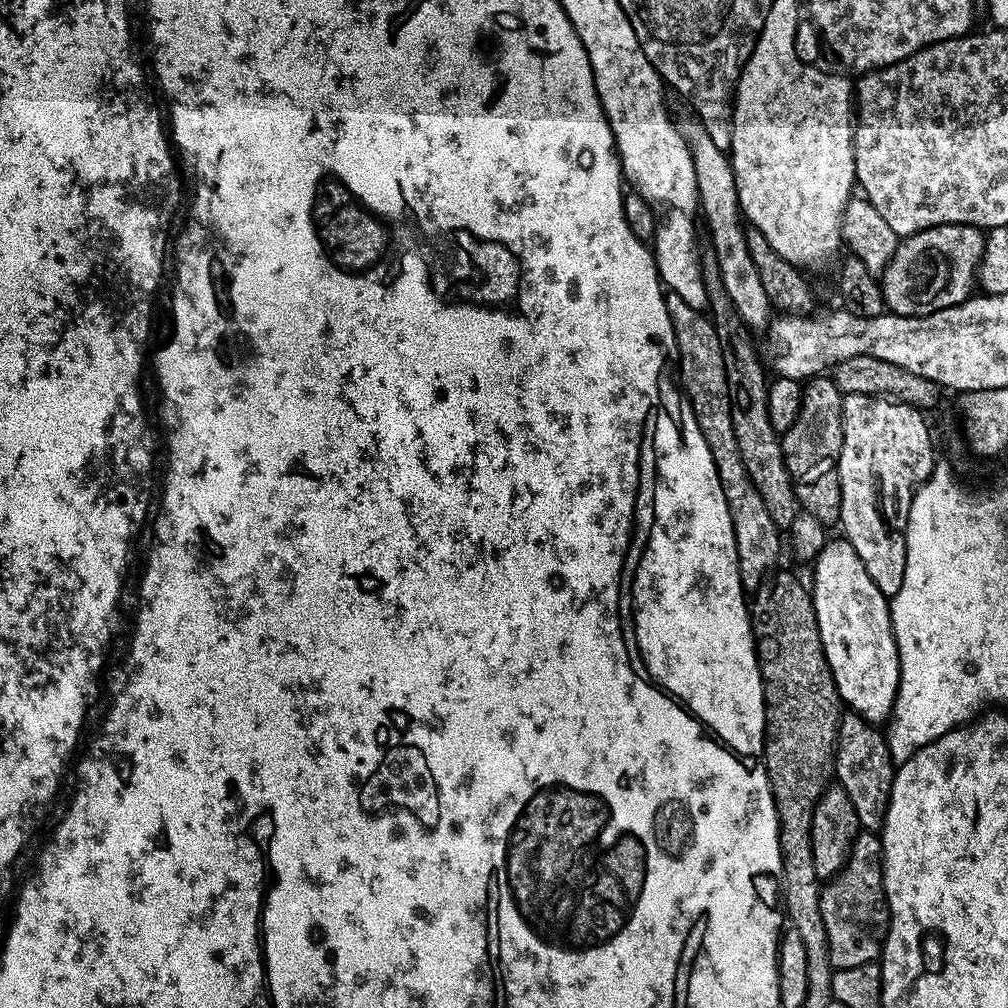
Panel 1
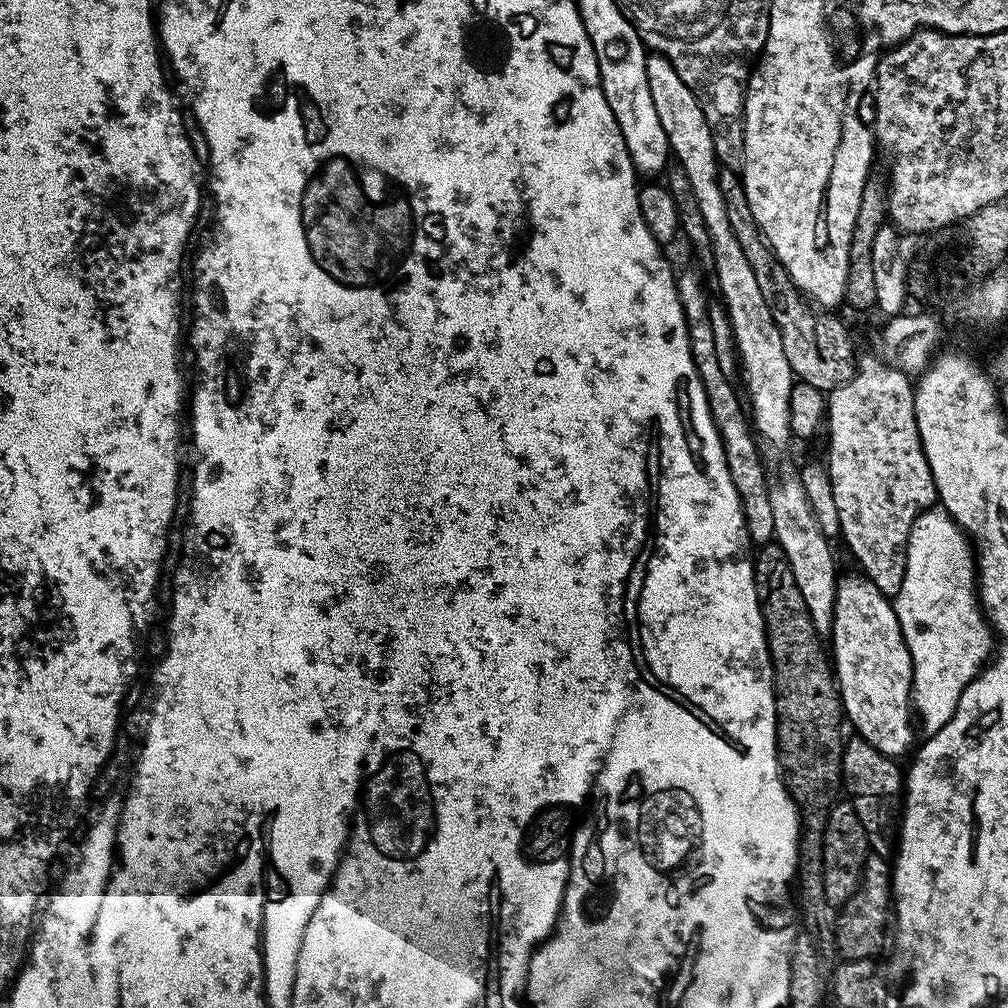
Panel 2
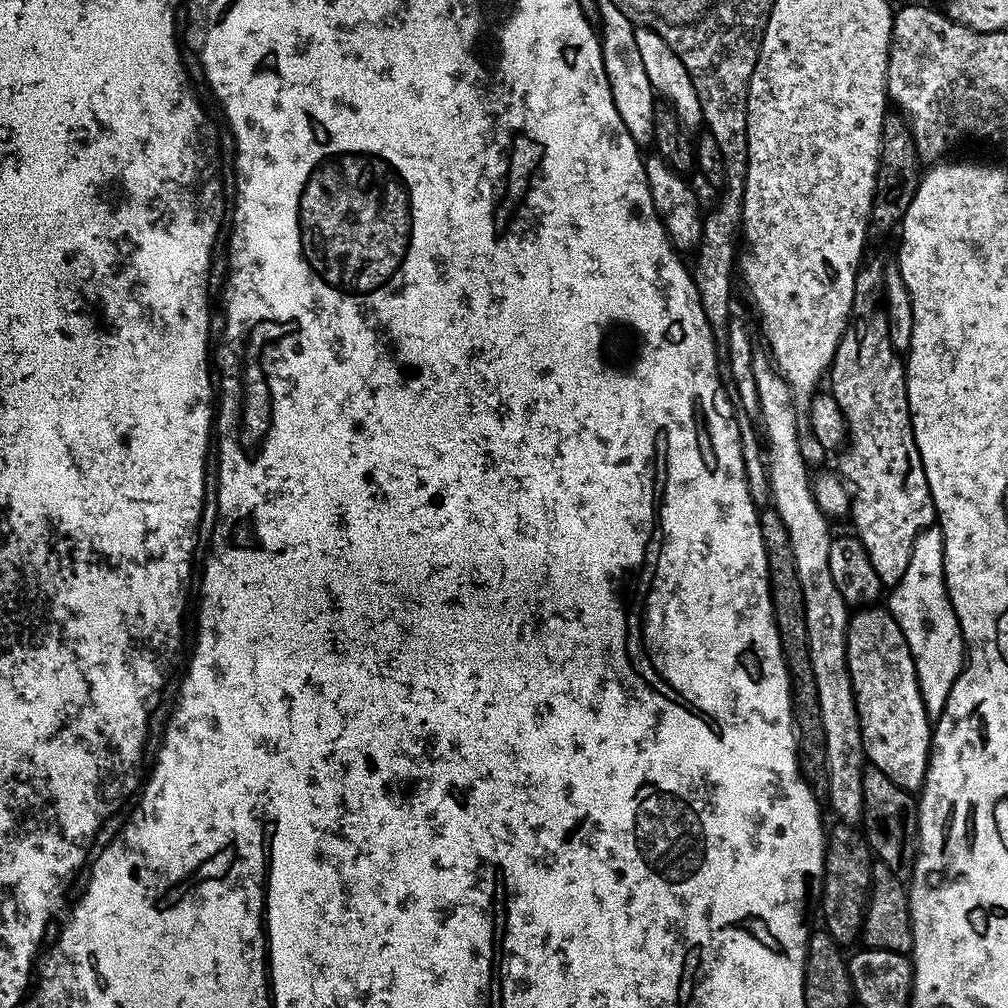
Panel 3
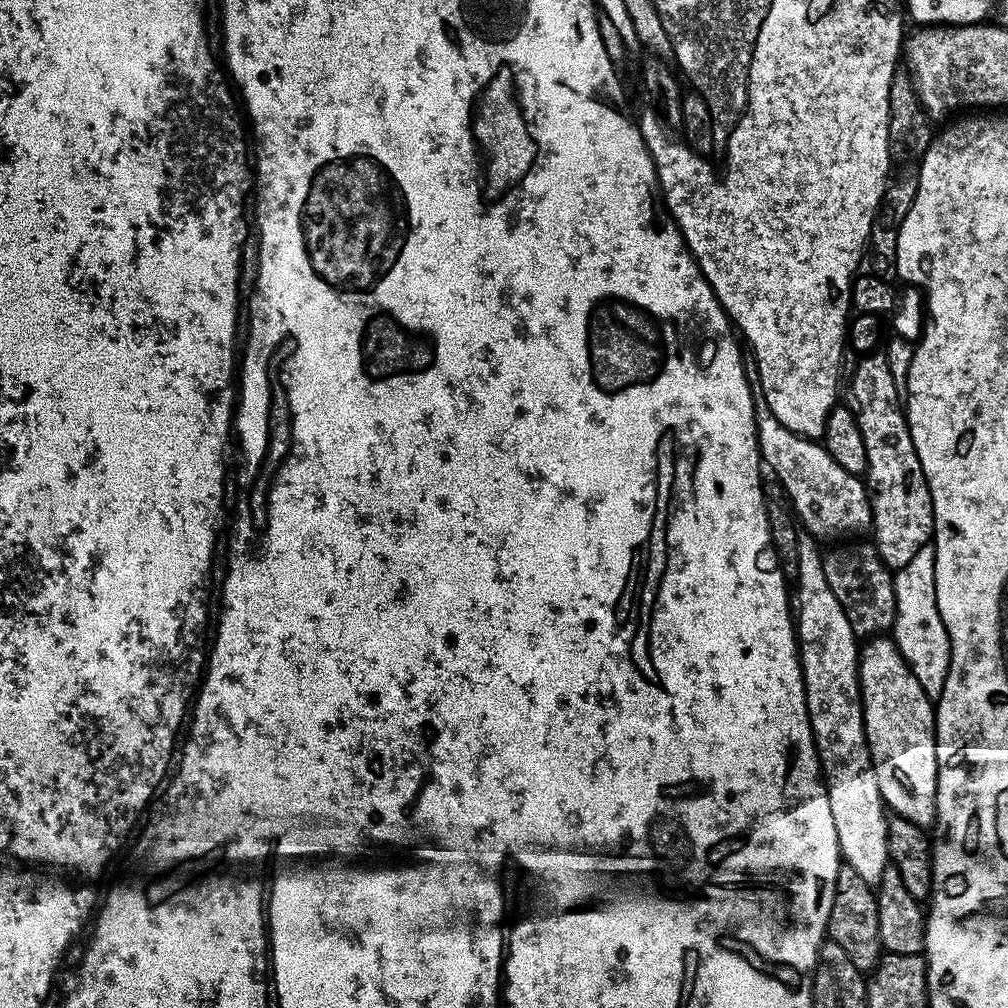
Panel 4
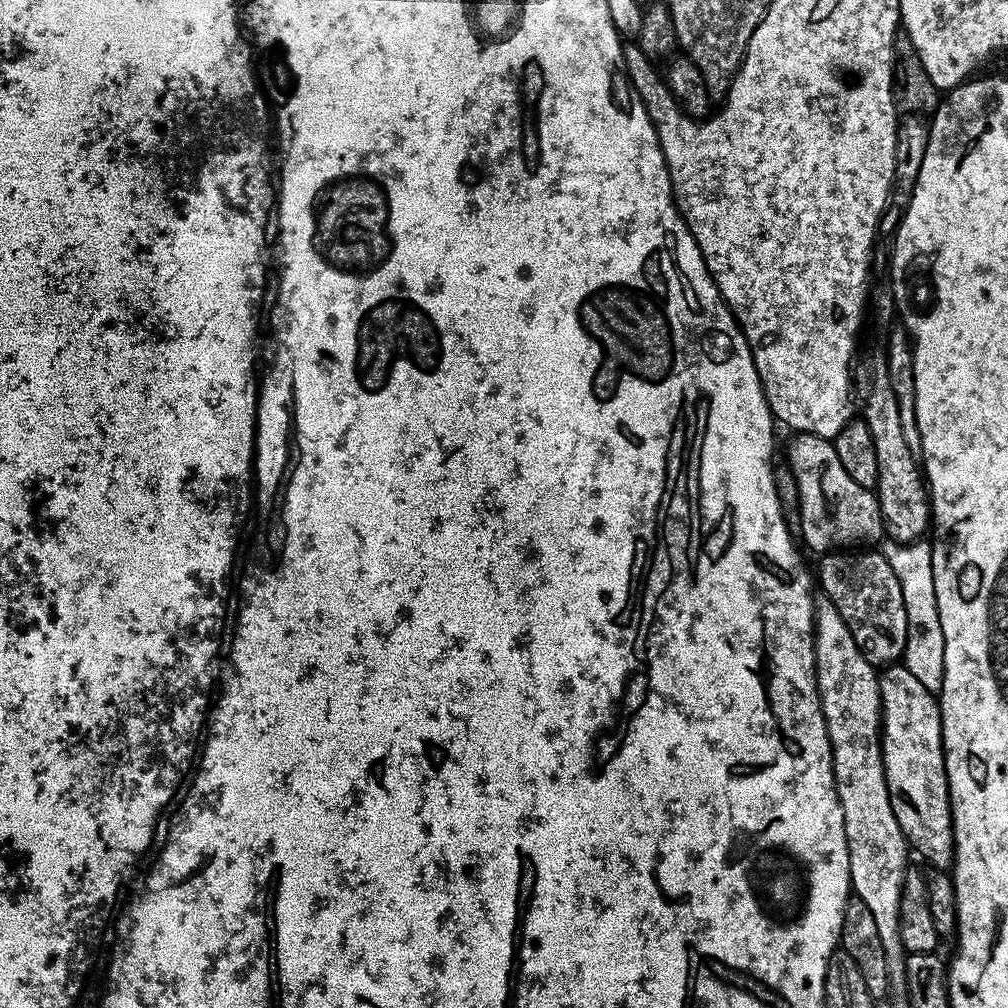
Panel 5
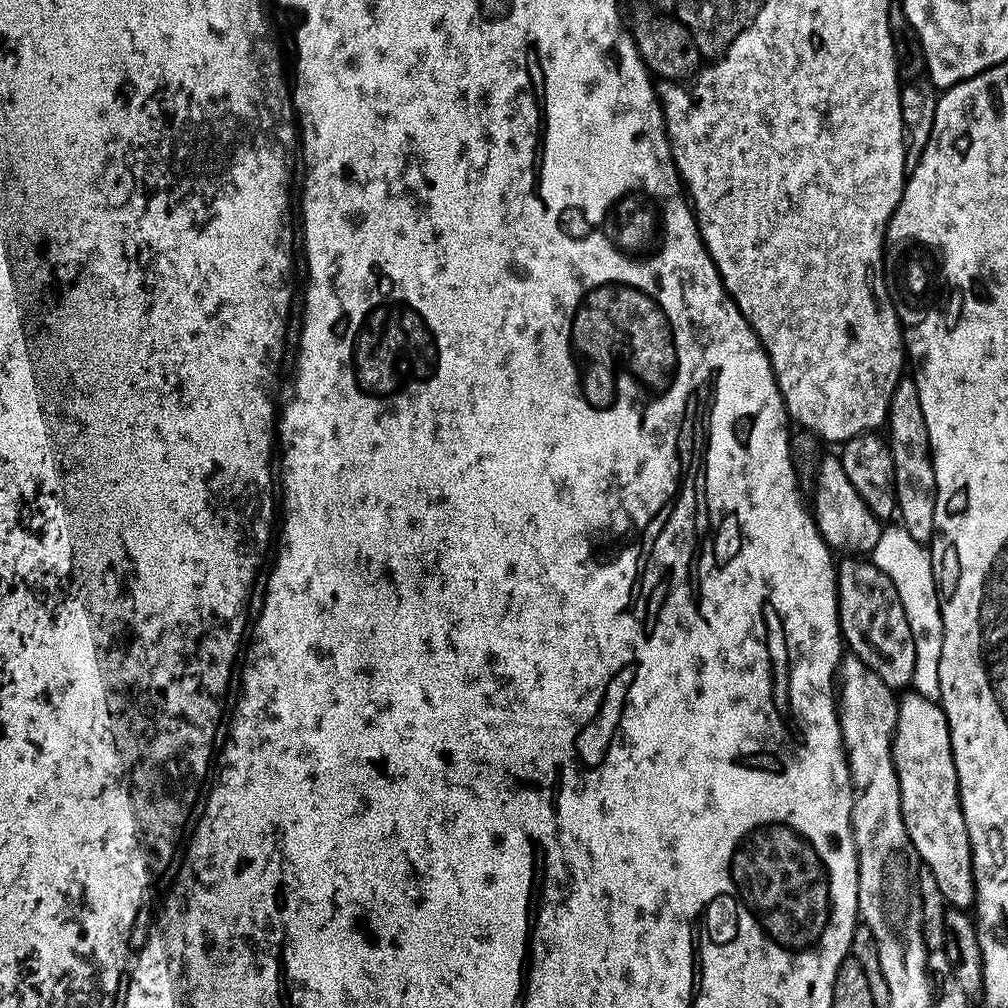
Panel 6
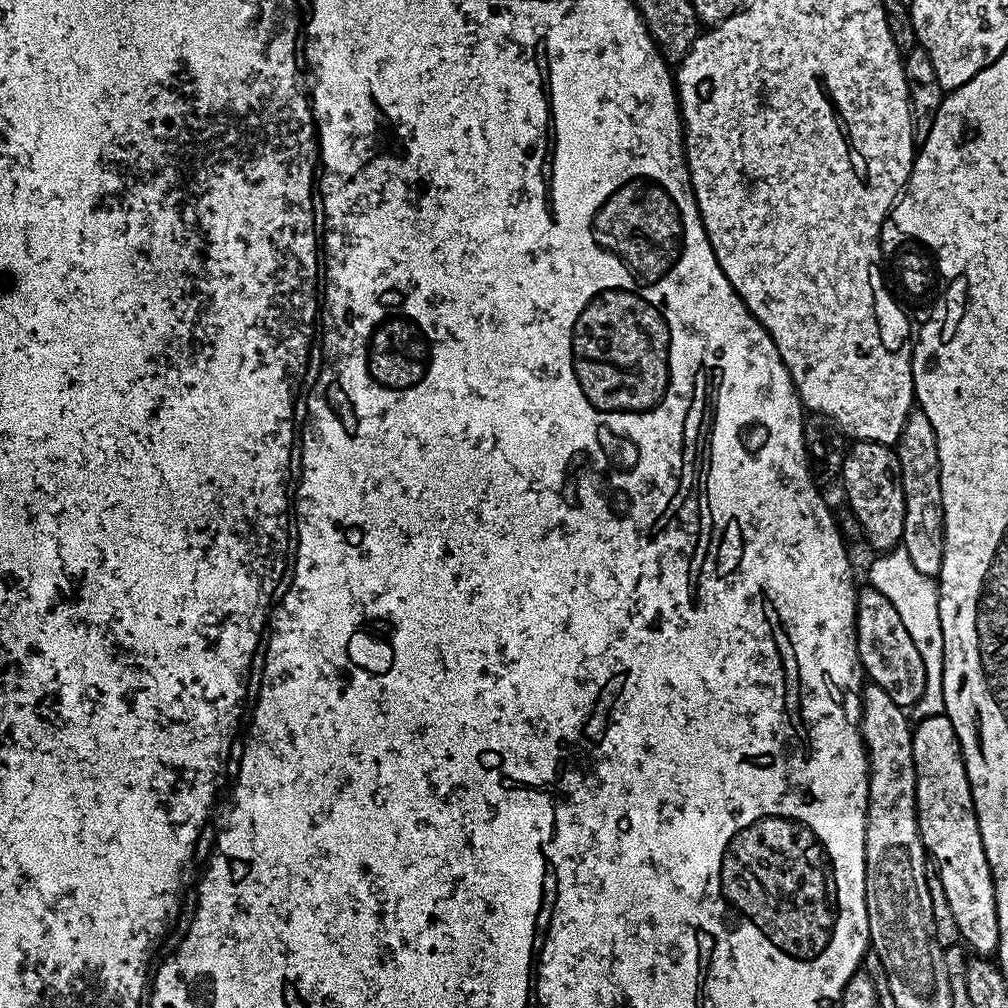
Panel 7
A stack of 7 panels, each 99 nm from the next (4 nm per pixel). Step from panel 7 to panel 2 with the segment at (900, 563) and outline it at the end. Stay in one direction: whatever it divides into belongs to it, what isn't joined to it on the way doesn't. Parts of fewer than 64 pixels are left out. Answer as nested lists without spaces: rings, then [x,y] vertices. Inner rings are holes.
[[[942,507],[925,508],[908,539],[906,574],[894,598],[912,659],[912,706],[923,735],[934,735],[954,714],[962,690],[994,652],[994,633],[978,603],[978,569],[969,537]]]

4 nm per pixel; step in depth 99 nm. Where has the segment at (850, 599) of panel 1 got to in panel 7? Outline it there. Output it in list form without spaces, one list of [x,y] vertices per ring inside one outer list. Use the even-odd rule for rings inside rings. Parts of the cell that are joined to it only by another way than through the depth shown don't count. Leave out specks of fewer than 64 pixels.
[[[937,714],[937,716],[926,717],[920,725],[917,723],[912,729],[912,754],[914,756],[914,770],[916,771],[916,817],[918,818],[920,840],[924,844],[924,851],[930,857],[931,863],[938,866],[938,874],[942,878],[942,890],[946,890],[946,902],[950,902],[950,910],[954,913],[954,922],[958,922],[961,941],[969,949],[972,947],[976,951],[973,953],[979,954],[984,958],[991,957],[996,951],[998,938],[1000,937],[998,914],[996,913],[996,895],[994,894],[994,882],[992,881],[992,867],[986,862],[986,850],[982,846],[982,834],[978,830],[978,818],[972,805],[972,791],[970,790],[970,782],[966,774],[964,756],[960,752],[960,739],[958,734],[954,734],[954,726],[950,722],[950,718],[943,714]]]

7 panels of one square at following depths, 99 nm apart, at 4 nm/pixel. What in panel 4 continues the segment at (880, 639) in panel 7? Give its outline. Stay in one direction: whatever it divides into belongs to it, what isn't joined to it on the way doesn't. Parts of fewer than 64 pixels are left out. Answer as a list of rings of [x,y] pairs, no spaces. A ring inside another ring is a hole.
[[[840,542],[832,548],[829,552],[823,553],[824,558],[824,573],[826,574],[826,582],[830,582],[830,590],[834,590],[834,598],[838,598],[838,602],[842,602],[842,610],[846,610],[846,618],[850,622],[850,626],[854,630],[854,634],[858,638],[871,638],[881,634],[891,633],[892,628],[896,625],[896,582],[894,579],[893,569],[887,568],[882,562],[882,558],[878,554],[875,543],[868,542],[868,544],[846,544],[850,542]]]

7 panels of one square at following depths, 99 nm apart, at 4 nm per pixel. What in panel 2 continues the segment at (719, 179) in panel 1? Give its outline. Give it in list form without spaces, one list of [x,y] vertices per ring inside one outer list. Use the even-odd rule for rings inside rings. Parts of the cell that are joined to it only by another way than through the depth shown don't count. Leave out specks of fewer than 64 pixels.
[[[648,56],[646,78],[650,82],[650,98],[654,102],[658,122],[662,122],[662,130],[666,130],[671,155],[686,178],[690,178],[694,198],[698,198],[698,210],[702,210],[702,219],[706,221],[714,254],[714,278],[720,287],[718,296],[732,327],[738,364],[742,376],[744,372],[748,398],[752,402],[750,414],[755,431],[763,443],[765,440],[772,448],[784,448],[794,440],[790,430],[790,390],[794,383],[792,367],[786,358],[782,334],[774,322],[774,314],[766,298],[762,298],[762,289],[754,279],[754,270],[746,259],[746,253],[742,246],[738,246],[738,238],[734,238],[734,230],[726,214],[726,198],[722,198],[722,189],[718,186],[721,164],[715,156],[709,123],[706,122],[702,106],[698,106],[698,98],[694,98],[694,90],[690,90],[690,86],[678,78],[678,70],[674,70],[665,56]]]

